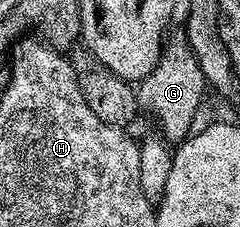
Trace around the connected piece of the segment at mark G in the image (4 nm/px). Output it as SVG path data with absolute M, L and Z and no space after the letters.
M180 32L171 38L172 35L161 45L158 64L154 64L152 71L138 84L138 106L143 113L145 110L156 117L156 122L160 125L159 133L169 143L179 144L197 125L195 122L196 113L200 110L200 93L205 93L206 83L187 38Z

